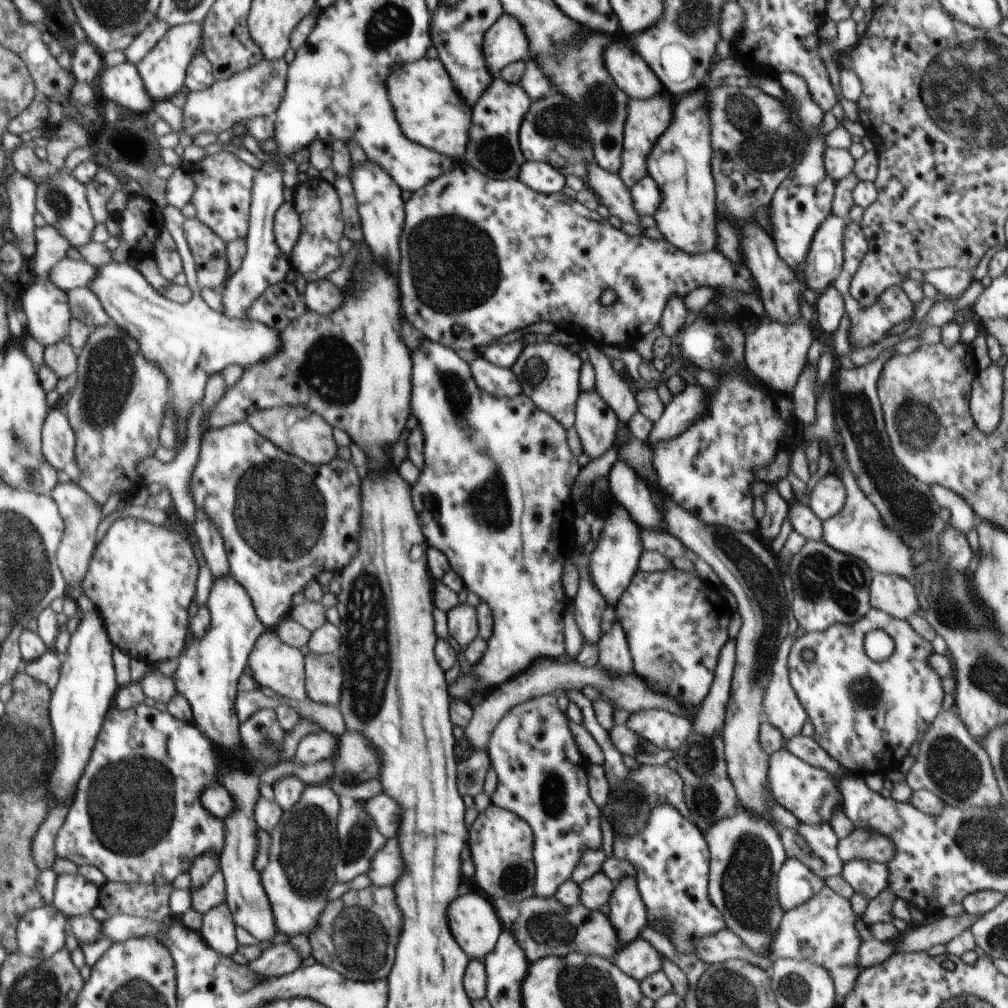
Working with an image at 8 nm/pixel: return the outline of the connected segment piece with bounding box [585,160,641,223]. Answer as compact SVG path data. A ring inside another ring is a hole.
M592 160L586 164L586 185L594 191L599 202L606 206L609 214L622 222L640 223L640 215L634 210L629 189L619 173L608 172Z

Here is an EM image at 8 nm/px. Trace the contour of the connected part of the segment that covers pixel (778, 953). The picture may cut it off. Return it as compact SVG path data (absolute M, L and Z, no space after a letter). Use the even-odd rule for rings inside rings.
M825 884L816 896L784 913L780 928L768 946L770 955L773 959L810 960L811 963L826 968L833 980L835 1002L840 1006L854 990L856 980L864 970L858 964L862 944L862 938L856 929L859 918L852 910L850 899L842 897Z

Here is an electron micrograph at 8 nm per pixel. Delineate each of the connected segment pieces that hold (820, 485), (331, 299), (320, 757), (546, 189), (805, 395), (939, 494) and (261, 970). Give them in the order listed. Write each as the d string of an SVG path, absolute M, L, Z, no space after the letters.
M831 471L812 488L809 507L820 520L826 521L842 510L845 500L844 483L834 471Z
M327 279L310 281L304 288L304 304L310 311L317 312L323 317L330 314L342 302L342 292L335 284Z
M318 730L316 734L304 736L297 744L294 760L298 764L316 764L330 759L339 749L339 738L325 730Z
M525 161L518 178L532 190L542 194L556 194L566 184L565 176L548 162Z
M805 364L798 384L794 388L791 397L794 398L796 410L794 414L804 422L804 424L814 424L816 420L816 364Z
M939 486L931 487L934 498L939 502L940 506L946 507L950 511L950 524L954 530L968 534L974 529L978 523L976 512L972 510L972 506L958 494L954 494L948 488L940 488Z
M289 942L266 948L258 959L248 963L250 970L260 978L280 978L280 976L292 974L301 966L300 964L302 965L300 952Z

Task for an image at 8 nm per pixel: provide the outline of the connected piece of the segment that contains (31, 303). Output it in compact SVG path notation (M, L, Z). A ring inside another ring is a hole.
M37 276L35 282L24 290L20 304L28 318L28 334L41 346L54 346L58 342L69 342L68 333L71 330L71 296L66 294L53 282L44 282Z

